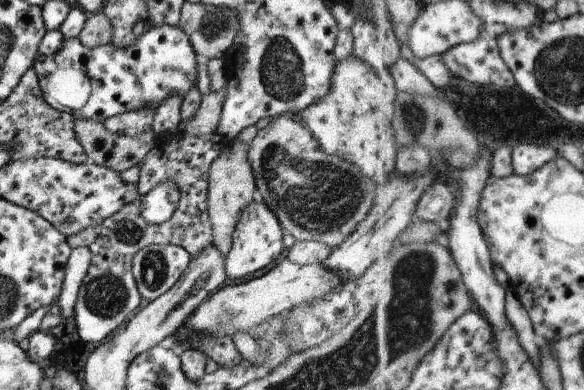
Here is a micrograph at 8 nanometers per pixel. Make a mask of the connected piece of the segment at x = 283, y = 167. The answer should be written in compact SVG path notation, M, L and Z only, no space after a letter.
M295 115L273 117L268 126L260 129L249 144L248 160L255 174L258 198L274 212L284 234L291 234L297 241L315 240L335 249L356 230L374 204L377 180L362 174L359 166L342 157L324 152Z

